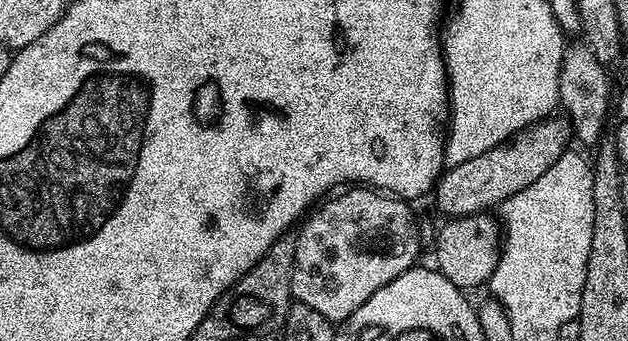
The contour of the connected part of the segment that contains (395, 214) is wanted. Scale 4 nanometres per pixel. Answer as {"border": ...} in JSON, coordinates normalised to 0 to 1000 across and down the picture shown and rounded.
{"border":[[[581,543],[559,545],[521,581],[479,657],[481,680],[473,680],[475,716],[465,789],[463,868],[473,886],[503,906],[503,918],[516,918],[516,930],[529,941],[557,935],[561,918],[567,918],[567,906],[573,906],[573,894],[580,894],[580,883],[586,883],[592,859],[599,859],[599,848],[618,836],[618,824],[631,824],[637,801],[651,795],[667,768],[666,733],[672,713],[666,704],[666,654],[659,645],[653,607],[651,592],[632,578],[616,578]]]}

